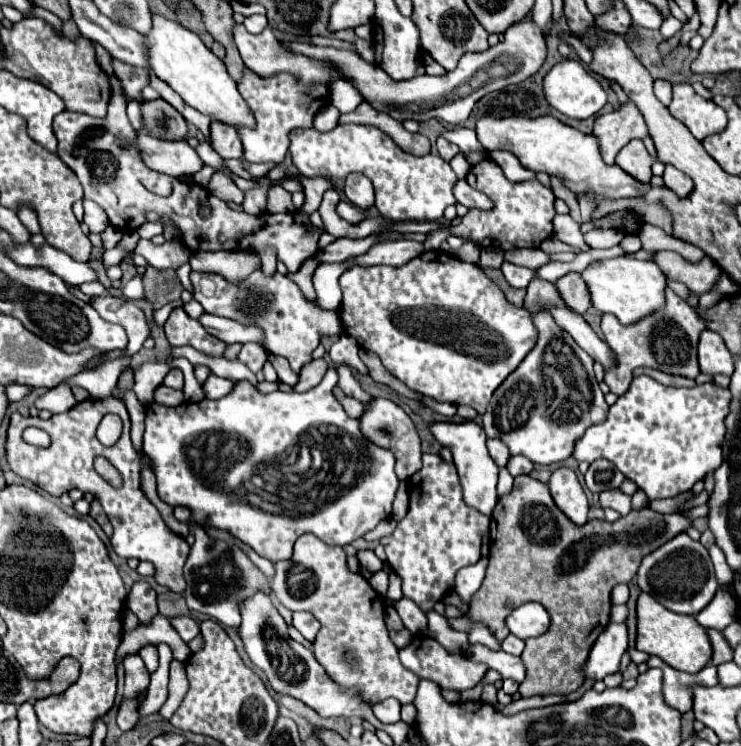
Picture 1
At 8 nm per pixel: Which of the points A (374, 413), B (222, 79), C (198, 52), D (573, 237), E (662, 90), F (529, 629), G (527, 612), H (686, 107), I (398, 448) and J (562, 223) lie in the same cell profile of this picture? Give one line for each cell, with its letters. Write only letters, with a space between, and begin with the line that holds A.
A I
B C
D J
E
F G
H

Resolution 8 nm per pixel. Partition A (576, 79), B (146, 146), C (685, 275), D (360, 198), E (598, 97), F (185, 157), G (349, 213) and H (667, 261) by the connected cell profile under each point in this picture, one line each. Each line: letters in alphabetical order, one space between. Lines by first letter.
A E
B F
C H
D
G

